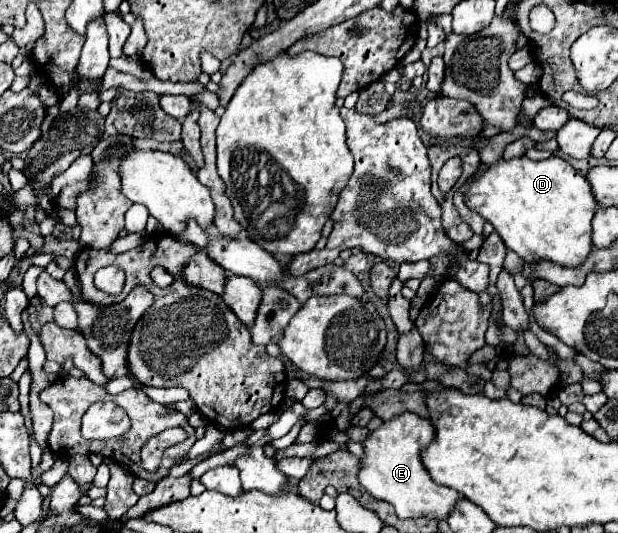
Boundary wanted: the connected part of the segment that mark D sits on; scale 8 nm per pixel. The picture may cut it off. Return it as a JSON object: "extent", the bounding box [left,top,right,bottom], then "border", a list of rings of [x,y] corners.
{"extent":[466,155,598,267],"border":[[[552,155],[544,161],[530,161],[528,157],[518,157],[490,165],[488,171],[470,187],[466,193],[466,205],[480,213],[486,221],[494,225],[508,249],[516,251],[526,263],[550,261],[560,267],[580,267],[592,251],[592,219],[598,209],[592,187],[582,173],[578,173],[568,161]]]}

